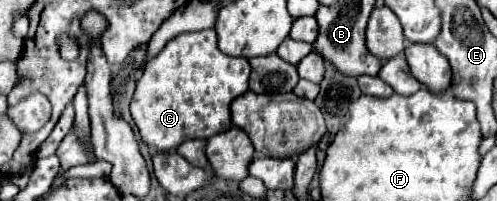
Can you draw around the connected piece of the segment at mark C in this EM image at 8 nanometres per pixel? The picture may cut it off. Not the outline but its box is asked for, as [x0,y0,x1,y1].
[130,29,248,151]

